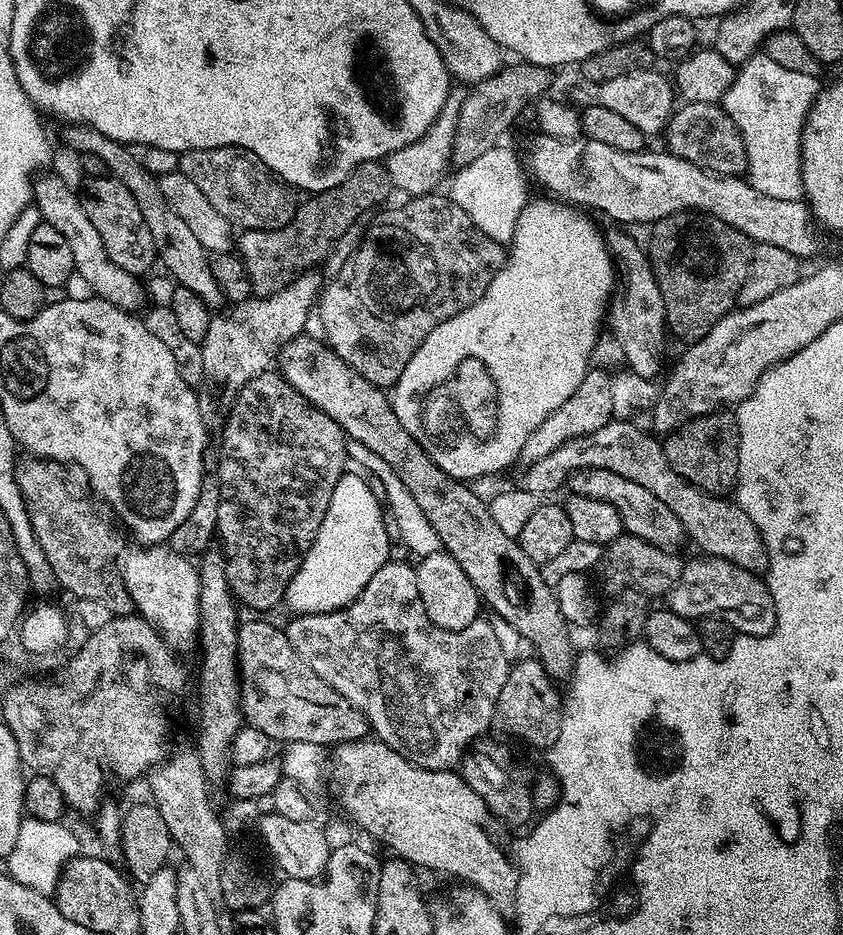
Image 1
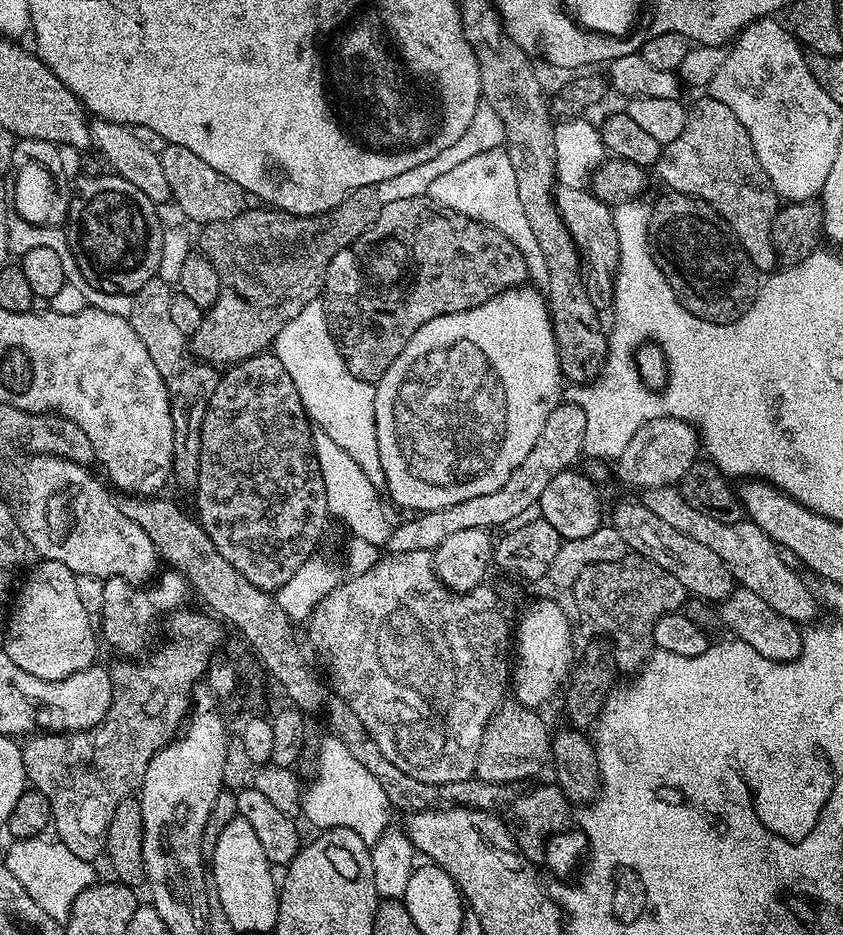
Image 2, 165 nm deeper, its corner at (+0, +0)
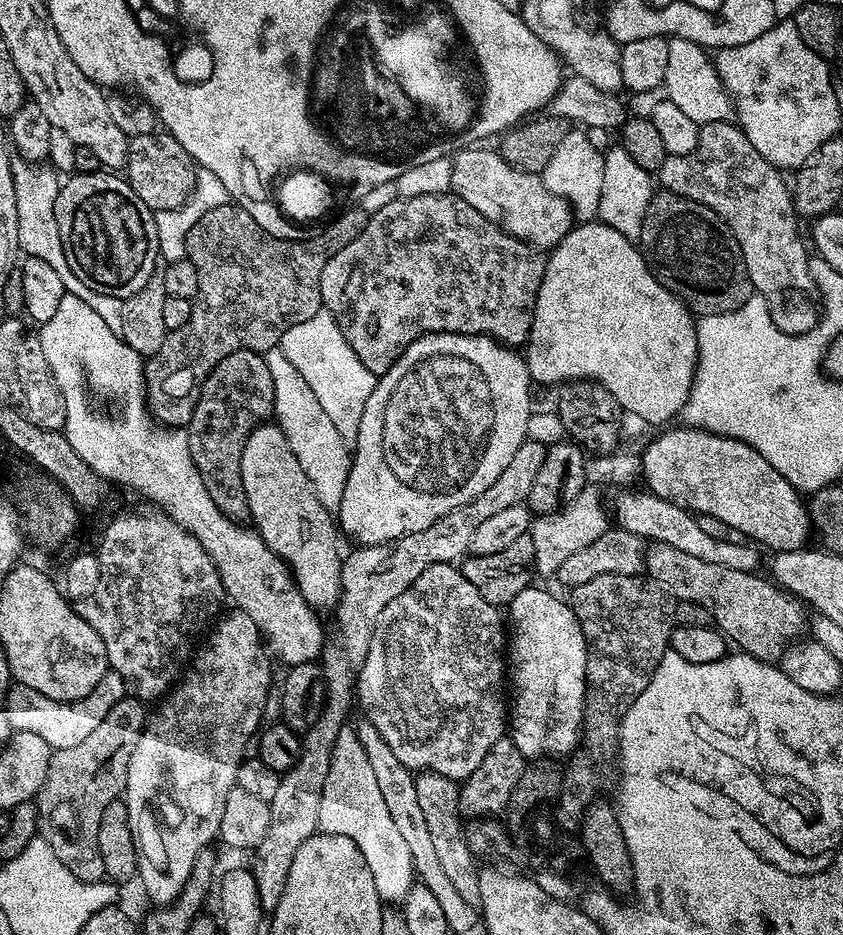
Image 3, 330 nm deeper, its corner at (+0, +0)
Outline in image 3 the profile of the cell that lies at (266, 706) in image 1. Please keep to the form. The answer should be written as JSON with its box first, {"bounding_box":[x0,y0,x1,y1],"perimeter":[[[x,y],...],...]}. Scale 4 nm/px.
{"bounding_box":[34,698,146,884],"perimeter":[[[135,698],[119,700],[114,706],[114,710],[110,710],[110,714],[106,714],[106,718],[102,718],[102,723],[84,741],[78,742],[74,746],[55,749],[50,758],[50,766],[46,770],[46,782],[42,782],[40,794],[34,801],[38,814],[40,815],[39,839],[45,840],[50,846],[50,850],[54,850],[54,854],[58,854],[58,862],[62,862],[62,866],[66,866],[66,870],[70,870],[70,874],[74,874],[74,878],[78,878],[87,884],[93,884],[94,882],[105,879],[104,867],[102,866],[102,854],[98,851],[98,825],[102,822],[102,813],[105,812],[106,806],[110,806],[110,802],[119,800],[124,795],[126,774],[130,770],[130,757],[134,755],[134,746],[138,746],[138,738],[144,732],[144,725],[146,723],[146,712],[144,716],[144,708],[145,705]]]}

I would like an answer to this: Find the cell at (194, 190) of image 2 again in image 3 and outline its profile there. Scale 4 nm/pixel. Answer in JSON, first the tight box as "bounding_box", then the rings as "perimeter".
{"bounding_box":[126,130,194,213],"perimeter":[[[167,130],[133,136],[128,141],[126,179],[153,213],[179,210],[184,207],[194,188],[194,162]]]}

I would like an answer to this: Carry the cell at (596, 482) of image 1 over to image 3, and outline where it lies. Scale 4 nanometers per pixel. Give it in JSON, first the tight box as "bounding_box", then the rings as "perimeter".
{"bounding_box":[644,542,810,662],"perimeter":[[[655,542],[647,545],[644,572],[673,601],[685,600],[704,606],[713,616],[715,627],[748,656],[765,662],[779,661],[789,644],[805,635],[810,620],[805,605],[771,579],[763,580],[756,572],[730,570],[730,566],[702,562],[702,558],[693,558],[675,546]]]}

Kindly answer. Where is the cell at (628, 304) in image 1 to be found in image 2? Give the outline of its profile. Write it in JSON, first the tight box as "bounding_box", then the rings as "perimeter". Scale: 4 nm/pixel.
{"bounding_box":[555,186,618,301],"perimeter":[[[560,186],[555,189],[556,208],[560,212],[562,222],[566,222],[566,230],[570,230],[572,241],[576,243],[582,257],[582,268],[586,273],[588,291],[593,301],[611,301],[614,296],[612,279],[618,269],[618,233],[614,231],[612,208],[600,200],[587,187]]]}

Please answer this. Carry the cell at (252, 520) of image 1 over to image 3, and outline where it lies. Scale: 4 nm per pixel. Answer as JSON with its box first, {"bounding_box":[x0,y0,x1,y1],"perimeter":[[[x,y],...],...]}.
{"bounding_box":[186,348,274,522],"perimeter":[[[240,348],[234,354],[226,354],[214,370],[204,379],[204,385],[199,390],[200,397],[192,411],[190,422],[186,426],[188,441],[190,442],[190,458],[194,458],[194,466],[198,466],[198,474],[202,474],[202,483],[210,498],[218,505],[231,520],[244,522],[249,519],[246,494],[242,490],[240,477],[240,459],[246,438],[257,424],[267,421],[274,412],[274,382],[270,379],[270,368],[266,366],[264,356],[258,352],[251,352]]]}

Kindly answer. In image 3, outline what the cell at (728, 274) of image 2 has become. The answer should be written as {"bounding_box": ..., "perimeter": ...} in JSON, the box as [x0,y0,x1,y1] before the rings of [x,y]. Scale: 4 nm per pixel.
{"bounding_box":[638,191,754,317],"perimeter":[[[657,191],[646,210],[638,244],[644,253],[644,259],[648,261],[649,268],[655,272],[657,278],[675,296],[680,297],[697,317],[733,312],[754,295],[750,274],[746,270],[746,262],[742,262],[742,250],[734,234],[730,234],[726,222],[722,222],[722,218],[718,218],[714,210],[696,200],[687,200],[673,192]]]}

